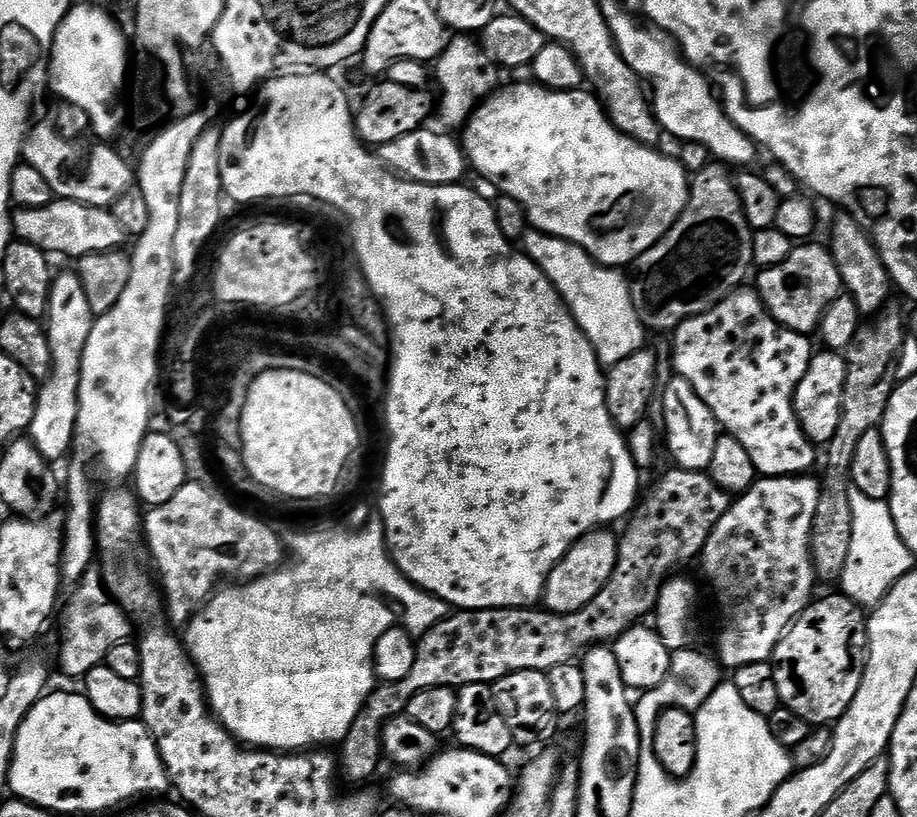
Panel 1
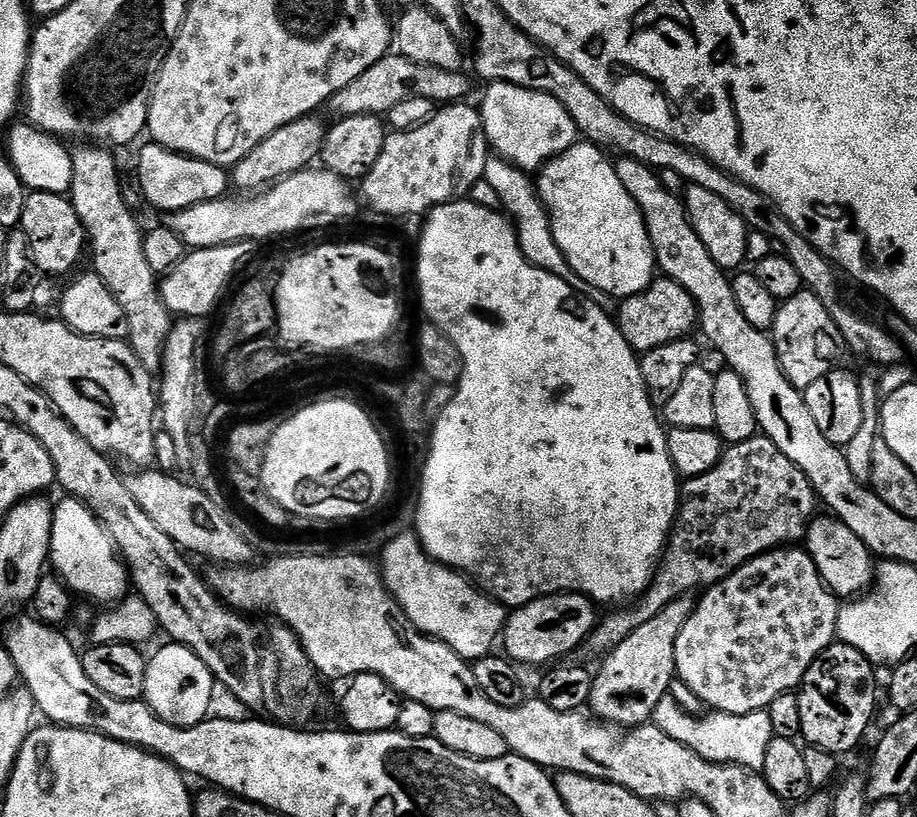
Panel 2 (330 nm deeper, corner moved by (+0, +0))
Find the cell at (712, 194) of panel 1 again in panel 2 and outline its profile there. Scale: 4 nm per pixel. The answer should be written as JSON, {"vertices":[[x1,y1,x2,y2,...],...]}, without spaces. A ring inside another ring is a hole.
{"vertices":[[667,278,653,279,648,288,636,296,626,296,619,301,620,316,618,327,626,342,632,347,633,352,643,354,654,350,663,344,675,340,683,340,689,335,691,328,698,324,698,313,694,298,678,286,678,282]]}

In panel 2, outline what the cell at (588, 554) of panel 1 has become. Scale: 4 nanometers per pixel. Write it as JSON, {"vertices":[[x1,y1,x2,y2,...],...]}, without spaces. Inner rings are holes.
{"vertices":[[553,592,550,596,540,596,536,600,531,600,529,604,523,604,505,619,502,644,504,640,504,648,508,651,506,653,507,659,517,665,544,664,543,666,548,666,561,658,567,657,564,655,567,652,574,651,579,644,581,647,591,636,592,630,597,623,597,605,589,600,587,596,583,596,580,592]]}

